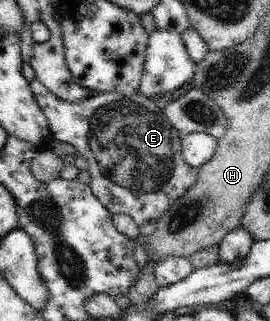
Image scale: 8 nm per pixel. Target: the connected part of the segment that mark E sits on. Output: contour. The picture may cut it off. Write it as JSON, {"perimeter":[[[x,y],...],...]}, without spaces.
{"perimeter":[[[36,78],[30,82],[30,89],[48,118],[48,123],[55,139],[67,142],[88,160],[91,176],[89,186],[99,200],[99,194],[112,194],[113,212],[129,214],[139,227],[140,234],[148,237],[156,228],[165,211],[179,200],[197,180],[200,170],[189,166],[181,152],[181,138],[165,113],[158,97],[143,97],[135,94],[126,97],[123,93],[94,93],[83,101],[70,103],[55,96]]]}

